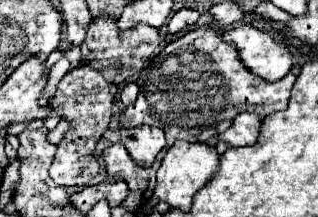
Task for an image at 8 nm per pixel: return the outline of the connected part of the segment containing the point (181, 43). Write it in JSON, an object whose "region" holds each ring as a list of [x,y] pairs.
{"region":[[[205,25],[175,39],[147,63],[137,79],[139,97],[121,113],[119,123],[121,127],[161,127],[167,135],[167,151],[177,139],[197,143],[203,129],[233,119],[241,111],[265,117],[287,109],[295,79],[297,75],[293,71],[275,83],[265,83],[263,79],[257,79],[257,75],[249,75],[237,59],[237,51],[221,39],[221,31],[213,31],[213,27]]]}

